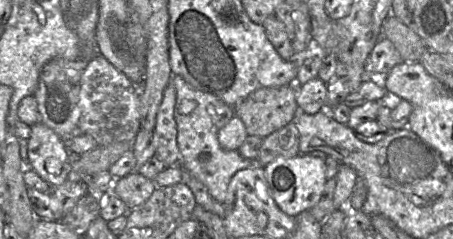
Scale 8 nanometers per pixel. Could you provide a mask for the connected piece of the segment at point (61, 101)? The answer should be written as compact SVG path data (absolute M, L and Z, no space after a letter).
M82 57L77 60L56 58L47 62L41 69L39 82L33 96L35 97L40 113L40 121L53 130L62 139L77 132L80 110L78 105L80 76L90 59Z

